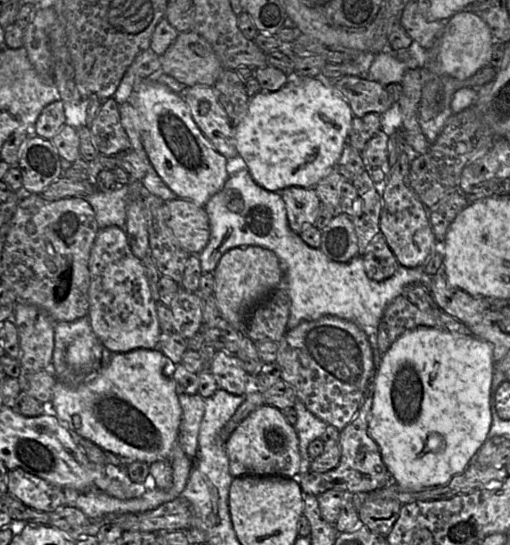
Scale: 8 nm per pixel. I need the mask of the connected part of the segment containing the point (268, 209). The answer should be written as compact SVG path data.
M247 168L230 175L224 187L208 200L204 208L209 217L210 238L198 254L202 273L214 272L222 255L231 248L260 246L273 251L283 264L286 291L291 300L288 330L327 315L353 321L366 333L377 369L382 356L377 344L378 326L384 310L396 297L403 295L407 285L419 283L423 266L408 268L399 265L392 277L379 282L367 276L363 257L359 255L346 263L331 260L319 248L307 245L291 229L281 194L258 185Z

